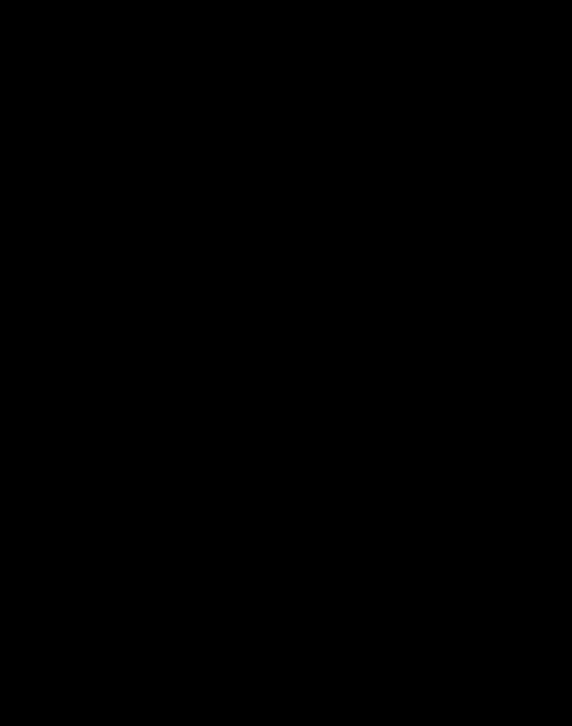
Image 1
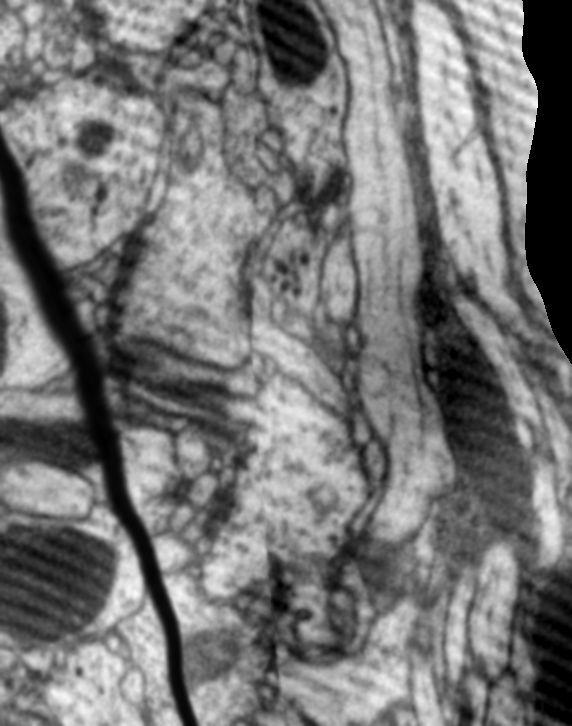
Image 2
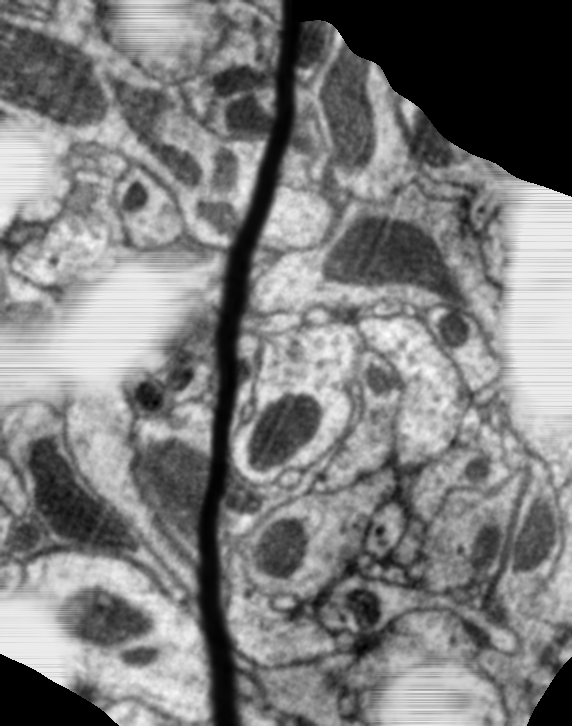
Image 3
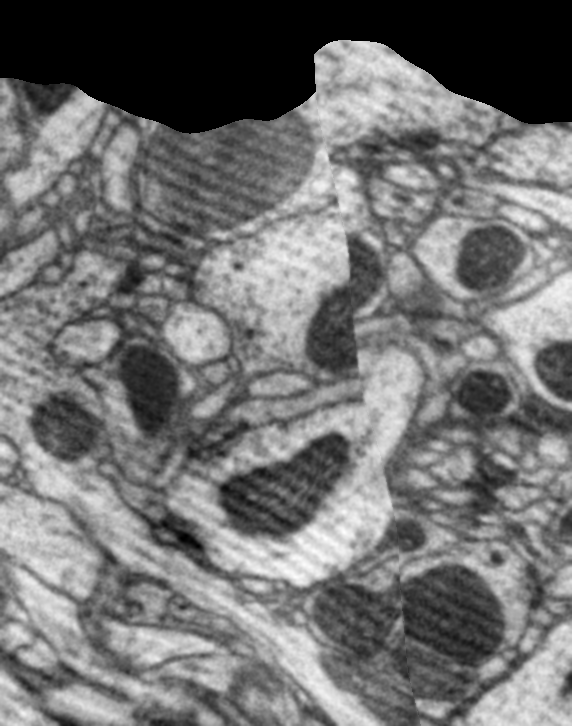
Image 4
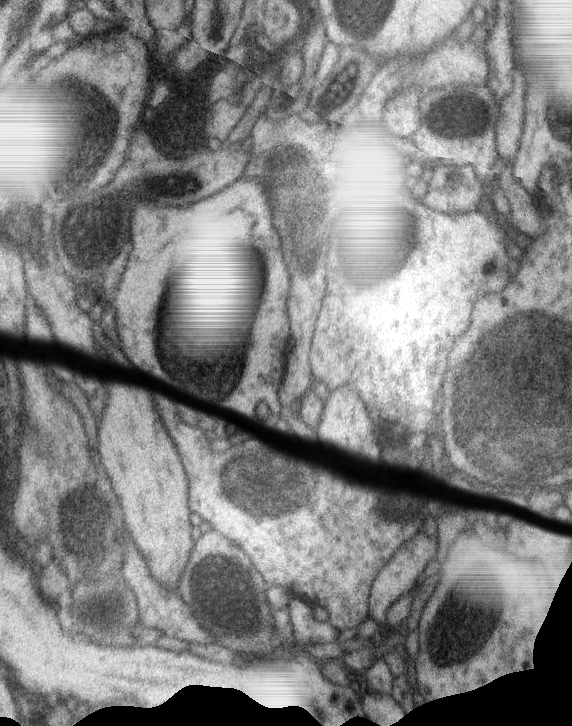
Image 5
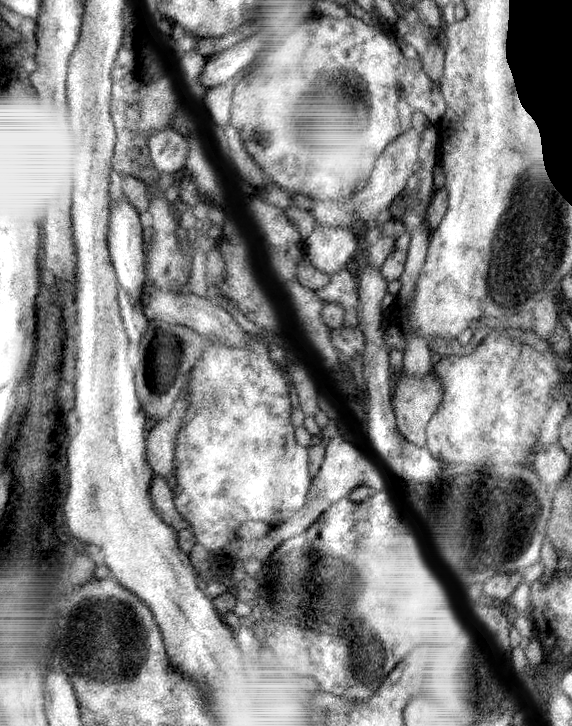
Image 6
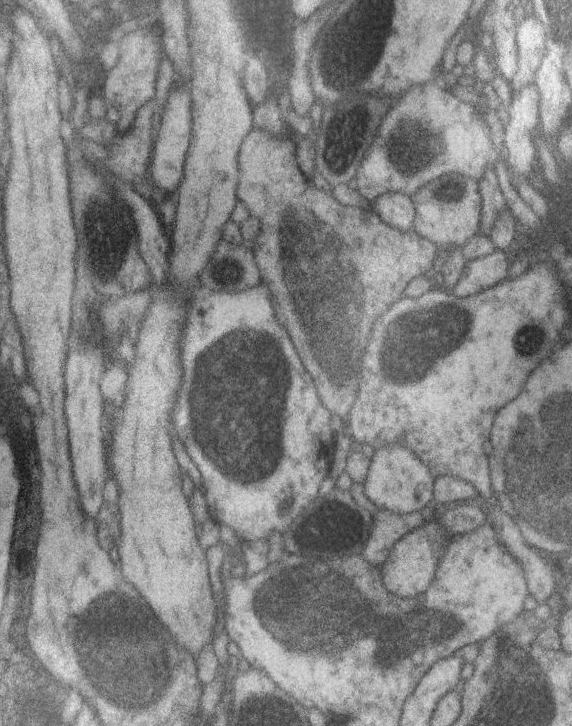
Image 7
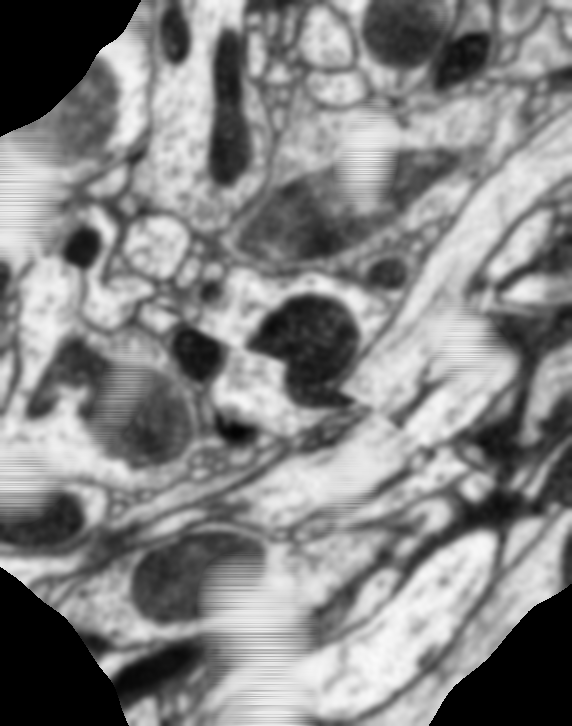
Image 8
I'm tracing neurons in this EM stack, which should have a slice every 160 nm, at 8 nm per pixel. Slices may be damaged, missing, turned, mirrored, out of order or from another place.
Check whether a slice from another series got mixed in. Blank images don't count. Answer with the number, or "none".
3

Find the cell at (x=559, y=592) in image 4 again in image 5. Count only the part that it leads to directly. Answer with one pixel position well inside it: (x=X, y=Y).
(x=163, y=6)

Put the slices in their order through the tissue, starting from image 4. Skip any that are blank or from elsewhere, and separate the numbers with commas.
4, 5, 7, 8, 6, 2

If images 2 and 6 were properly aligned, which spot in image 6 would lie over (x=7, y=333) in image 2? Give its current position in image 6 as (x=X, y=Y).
(x=491, y=251)

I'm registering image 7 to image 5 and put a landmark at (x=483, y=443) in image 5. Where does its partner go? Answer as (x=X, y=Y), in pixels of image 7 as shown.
(x=528, y=510)

